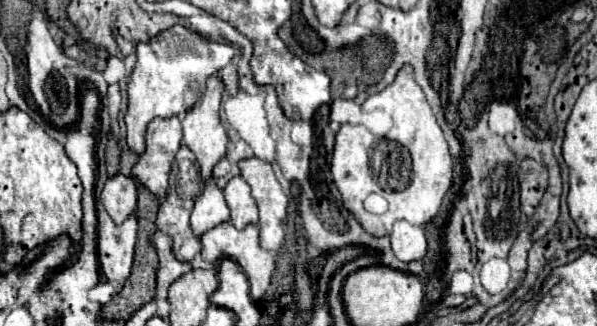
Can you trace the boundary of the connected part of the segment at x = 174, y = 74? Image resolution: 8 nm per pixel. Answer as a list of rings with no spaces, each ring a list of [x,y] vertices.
[[[173,26],[149,42],[137,44],[137,64],[127,82],[129,110],[125,114],[127,146],[135,154],[145,150],[145,128],[153,118],[171,118],[189,112],[205,92],[205,80],[225,68],[237,48],[231,44],[219,44],[203,38],[201,34],[183,26]]]

